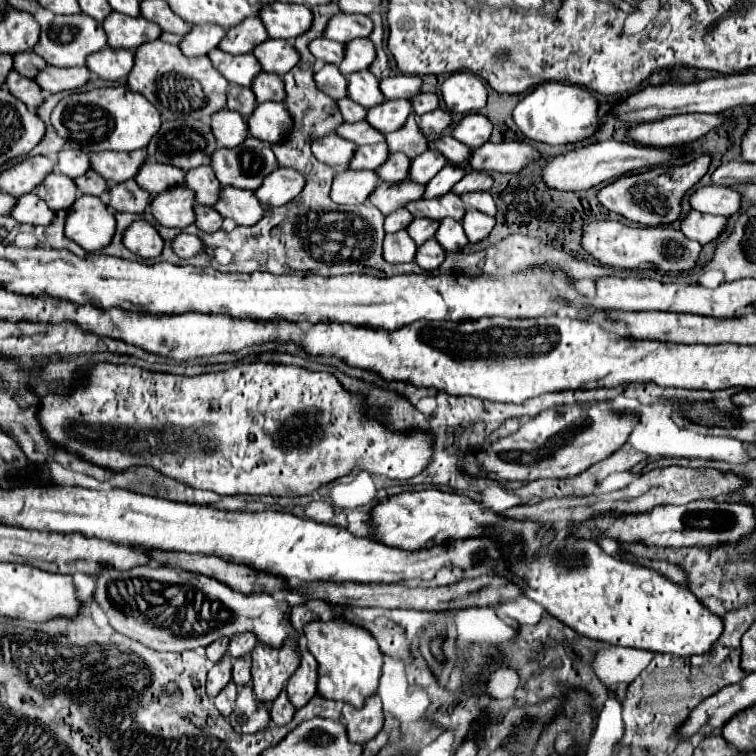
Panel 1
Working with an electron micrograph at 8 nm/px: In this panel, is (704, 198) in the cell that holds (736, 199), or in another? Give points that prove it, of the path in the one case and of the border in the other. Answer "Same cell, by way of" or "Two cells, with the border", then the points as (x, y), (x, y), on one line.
Same cell, by way of (729, 194)

